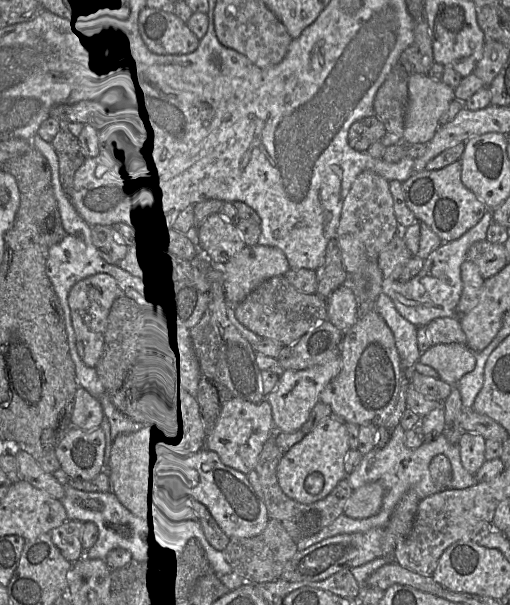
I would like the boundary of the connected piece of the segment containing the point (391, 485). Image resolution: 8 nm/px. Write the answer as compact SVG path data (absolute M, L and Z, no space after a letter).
M400 425L395 427L388 443L381 449L373 449L370 453L365 454L361 463L347 476L347 480L353 490L371 482L379 482L384 486L385 495L379 513L367 519L352 519L342 514L331 525L325 527L320 532L299 540L296 543L298 551L307 549L324 539L336 535L365 533L371 529L386 527L396 505L409 490L414 490L420 501L428 496L442 492L441 487L437 487L433 483L429 471L429 464L436 455L446 456L451 464L452 481L450 483L450 489L447 490L462 490L478 484L475 475L469 473L463 467L459 446L450 443L444 434L440 434L432 441L425 441L417 449L409 449L405 446L404 435L405 430Z

